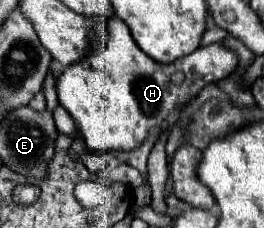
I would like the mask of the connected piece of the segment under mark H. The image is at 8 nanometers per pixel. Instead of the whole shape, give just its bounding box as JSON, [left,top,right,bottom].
[56,17,238,153]

